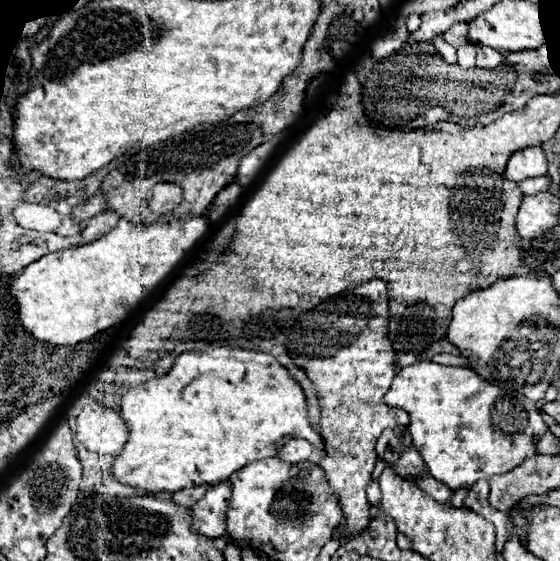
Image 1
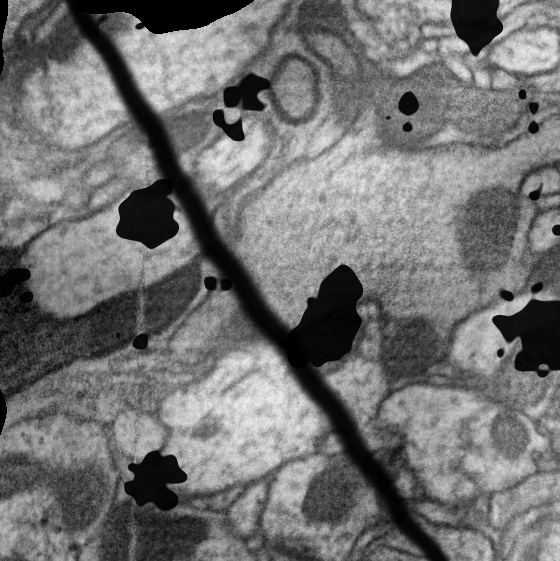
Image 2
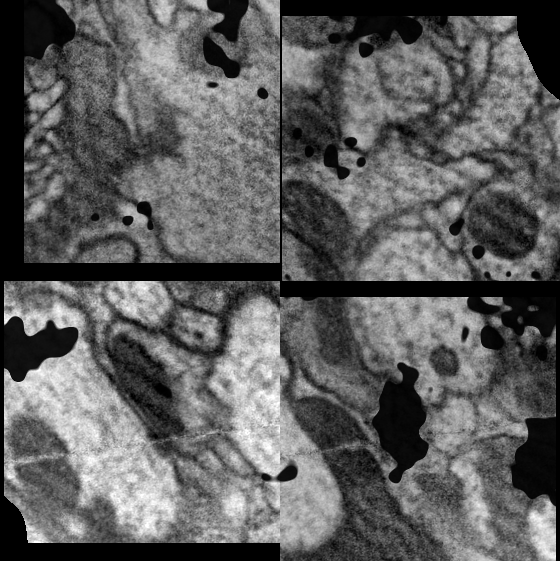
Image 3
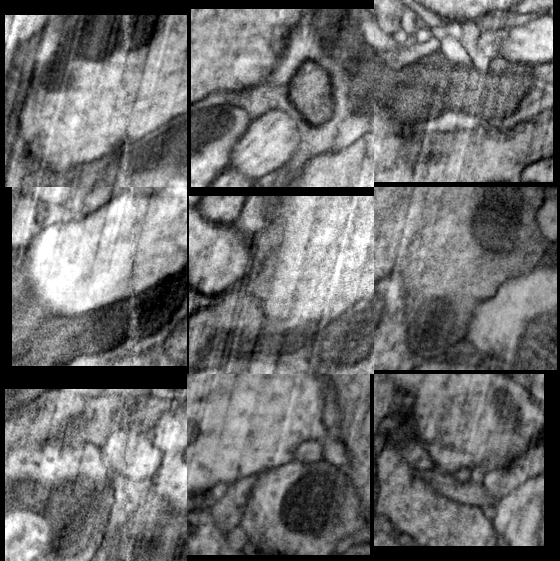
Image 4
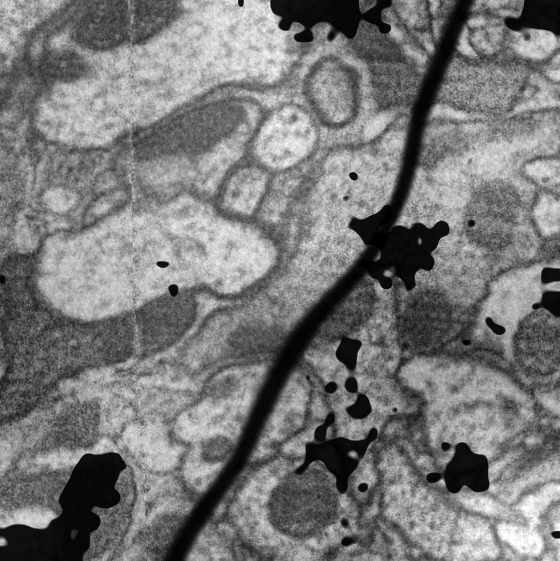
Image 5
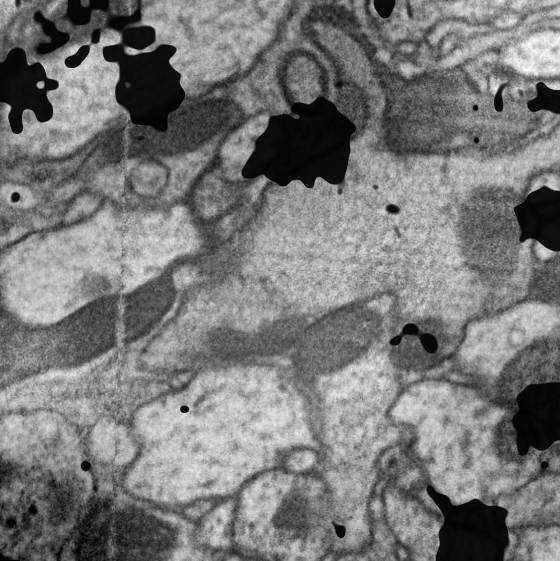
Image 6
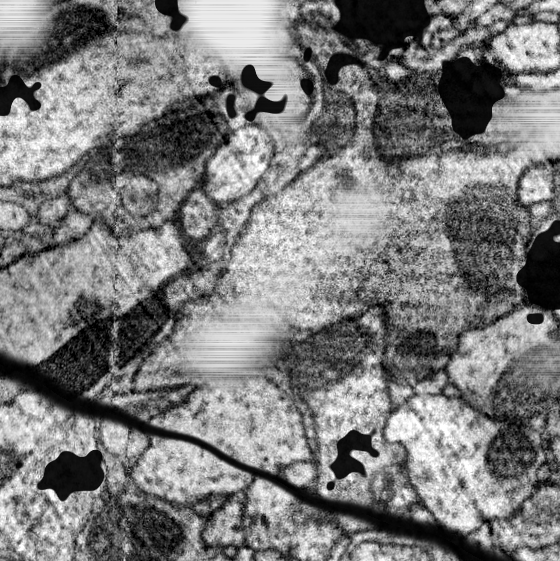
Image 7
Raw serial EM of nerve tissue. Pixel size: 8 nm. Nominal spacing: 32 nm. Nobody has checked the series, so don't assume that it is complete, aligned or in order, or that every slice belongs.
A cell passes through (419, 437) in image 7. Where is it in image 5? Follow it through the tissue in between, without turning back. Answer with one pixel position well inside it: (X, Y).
(472, 409)

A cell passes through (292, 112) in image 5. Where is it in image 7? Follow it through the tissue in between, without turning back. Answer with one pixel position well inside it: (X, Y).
(235, 169)

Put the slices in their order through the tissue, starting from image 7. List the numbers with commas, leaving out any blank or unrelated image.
7, 6, 1, 2, 4, 3, 5

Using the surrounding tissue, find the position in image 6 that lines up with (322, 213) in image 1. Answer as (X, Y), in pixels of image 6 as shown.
(338, 226)

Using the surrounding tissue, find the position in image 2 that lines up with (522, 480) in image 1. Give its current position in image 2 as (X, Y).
(524, 497)

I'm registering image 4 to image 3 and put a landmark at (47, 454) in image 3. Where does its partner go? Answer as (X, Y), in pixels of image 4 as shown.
(129, 33)

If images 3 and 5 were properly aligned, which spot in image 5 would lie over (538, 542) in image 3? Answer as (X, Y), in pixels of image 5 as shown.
(21, 515)

